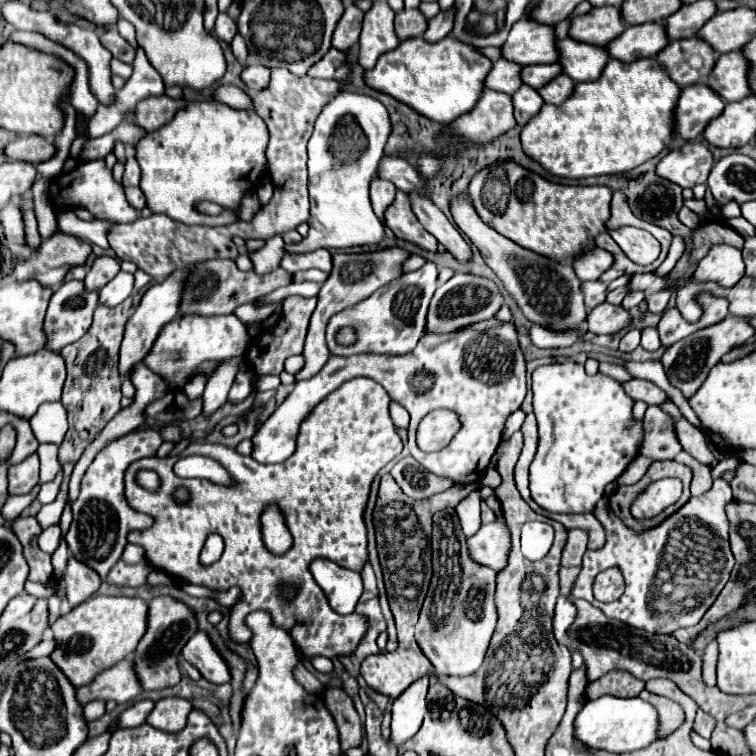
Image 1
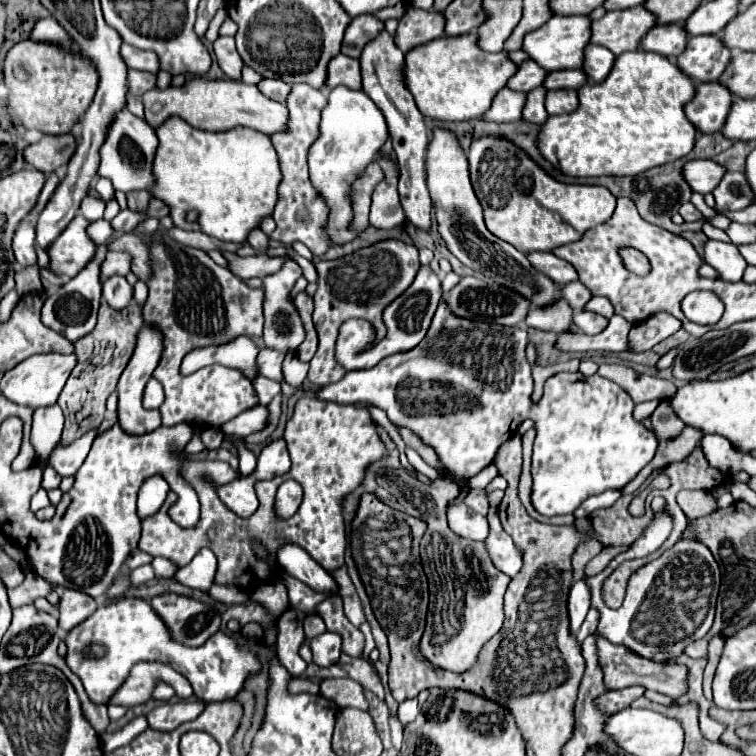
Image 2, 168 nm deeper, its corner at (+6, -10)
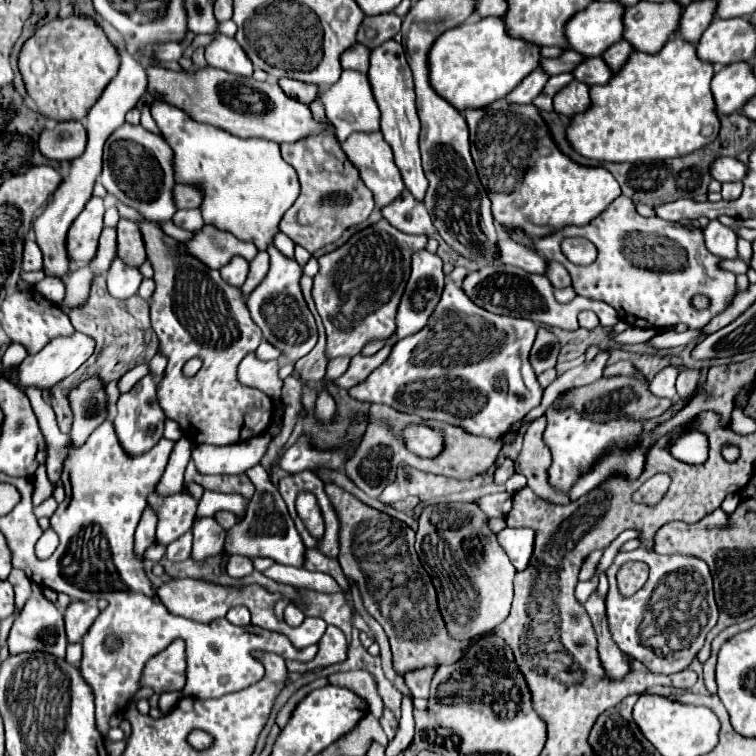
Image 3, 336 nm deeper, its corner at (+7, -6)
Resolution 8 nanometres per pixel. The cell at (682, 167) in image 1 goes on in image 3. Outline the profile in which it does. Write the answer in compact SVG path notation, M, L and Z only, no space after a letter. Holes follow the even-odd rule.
M718 158L712 164L712 176L718 182L740 182L748 174L748 166L738 158Z

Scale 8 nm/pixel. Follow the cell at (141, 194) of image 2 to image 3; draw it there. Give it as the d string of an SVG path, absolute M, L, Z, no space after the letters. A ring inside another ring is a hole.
M144 222L140 224L140 232L146 242L146 252L150 262L156 266L156 292L150 298L150 316L152 316L152 328L156 330L160 338L160 352L168 356L166 372L158 384L158 402L166 416L174 422L178 422L184 438L188 438L192 444L214 444L214 446L232 446L242 444L250 438L256 438L264 434L272 424L274 414L274 402L268 398L268 394L244 386L236 378L238 364L242 358L258 348L262 342L260 328L252 322L246 302L240 294L240 288L228 286L218 270L208 270L206 266L200 266L200 262L180 256L180 258L168 258L168 250L176 246L176 240L166 236L158 224ZM190 358L200 358L202 368L194 376L184 376L182 368Z

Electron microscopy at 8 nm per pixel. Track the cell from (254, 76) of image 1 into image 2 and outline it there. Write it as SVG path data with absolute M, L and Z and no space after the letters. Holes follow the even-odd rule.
M263 78L259 84L257 84L259 92L271 100L277 100L277 102L283 102L291 90L291 84L285 84L281 80L269 80L269 78Z

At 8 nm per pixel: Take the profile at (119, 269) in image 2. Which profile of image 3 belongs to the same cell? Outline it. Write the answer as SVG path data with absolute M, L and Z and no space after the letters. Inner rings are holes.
M124 218L117 226L117 256L132 266L140 266L146 260L146 246L140 228Z

